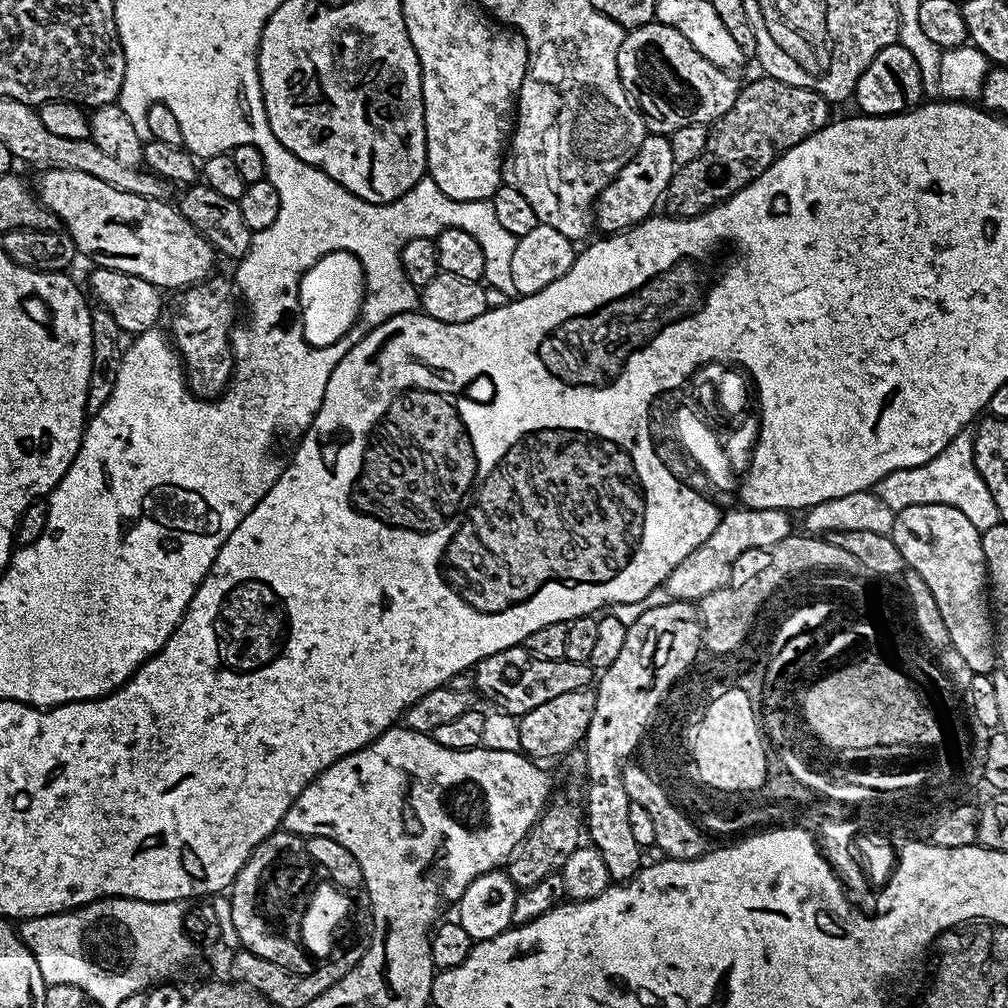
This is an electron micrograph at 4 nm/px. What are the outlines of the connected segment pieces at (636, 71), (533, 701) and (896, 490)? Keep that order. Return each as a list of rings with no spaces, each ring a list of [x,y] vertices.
[[[653,22],[627,33],[618,50],[618,74],[628,97],[640,110],[645,129],[669,137],[682,126],[711,125],[734,106],[742,84],[731,71],[714,66],[678,30]]]
[[[523,646],[498,650],[498,654],[490,654],[485,660],[478,661],[474,669],[477,672],[475,691],[483,699],[485,696],[499,711],[509,712],[517,718],[542,706],[542,702],[550,702],[550,698],[559,698],[561,694],[589,687],[594,680],[591,663],[538,658]]]
[[[968,430],[959,432],[938,455],[930,458],[930,462],[886,474],[886,478],[875,484],[874,490],[878,498],[882,498],[882,502],[896,513],[906,510],[906,506],[945,504],[954,506],[954,510],[962,510],[962,514],[966,514],[982,534],[990,526],[1001,523],[994,494],[990,494],[982,474],[978,474],[978,466],[974,462],[974,436]]]

